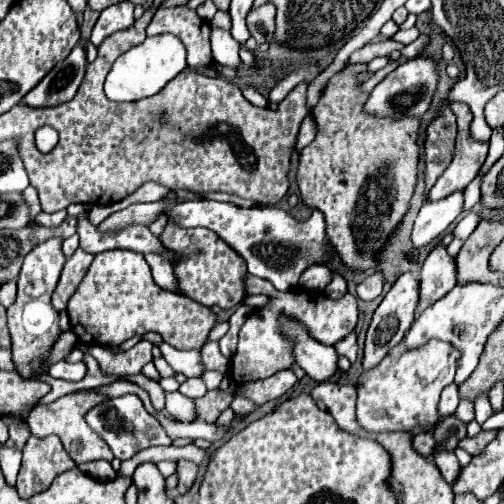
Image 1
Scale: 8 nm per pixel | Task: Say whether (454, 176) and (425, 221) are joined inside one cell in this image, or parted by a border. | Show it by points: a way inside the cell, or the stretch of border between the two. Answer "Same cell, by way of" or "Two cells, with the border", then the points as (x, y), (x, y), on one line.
Two cells, with the border (427, 201), (433, 202), (443, 200), (445, 197), (451, 196), (453, 193), (463, 192)

